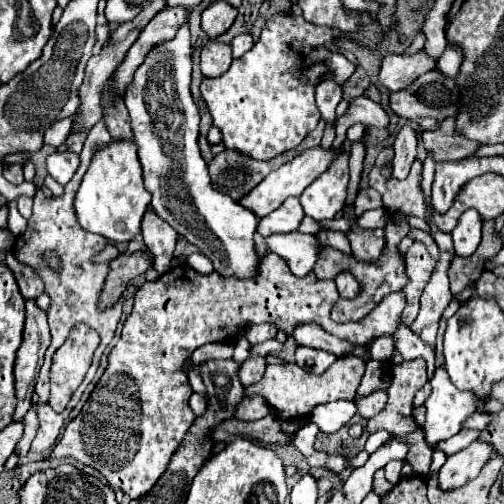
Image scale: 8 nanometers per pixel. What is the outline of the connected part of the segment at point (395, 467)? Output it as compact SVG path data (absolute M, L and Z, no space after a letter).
M390 460L390 462L386 464L384 472L386 472L386 480L388 480L390 484L396 484L396 482L400 480L400 470L402 470L402 464L404 464L404 462L400 462L400 460Z

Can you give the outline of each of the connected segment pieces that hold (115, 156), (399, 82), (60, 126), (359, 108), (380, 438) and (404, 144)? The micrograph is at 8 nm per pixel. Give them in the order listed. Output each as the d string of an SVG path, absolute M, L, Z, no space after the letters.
M112 140L104 148L96 148L90 168L84 174L80 190L74 200L78 222L88 232L100 234L110 242L130 242L140 232L140 222L150 206L150 192L142 182L142 168L138 164L132 140Z
M418 52L412 58L400 56L400 54L388 54L382 60L378 80L390 92L398 92L408 88L414 78L422 76L432 68L434 68L434 60L430 60L424 52Z
M64 118L56 124L52 124L46 134L44 134L44 144L50 144L50 146L60 146L66 142L68 134L70 134L70 126L72 126L72 118Z
M358 96L350 100L350 106L336 123L336 138L331 146L334 150L342 147L346 139L346 132L352 124L364 124L374 128L384 128L388 124L388 116L380 104L372 102L366 96Z
M372 432L372 434L368 436L368 442L366 442L368 454L372 454L372 452L374 452L376 448L380 448L382 444L386 444L390 438L392 438L392 436L390 436L388 432Z
M402 126L402 130L396 136L394 142L394 160L392 160L392 174L398 180L404 180L410 172L410 166L416 158L416 132L412 130L412 126Z

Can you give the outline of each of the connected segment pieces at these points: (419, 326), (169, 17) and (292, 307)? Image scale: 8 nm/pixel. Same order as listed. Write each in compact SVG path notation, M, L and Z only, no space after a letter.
M428 222L432 228L432 238L436 240L436 244L442 248L440 252L440 260L436 264L436 270L430 278L430 282L426 284L422 298L420 298L420 314L418 318L412 322L412 330L430 346L436 346L436 332L438 332L438 322L442 318L444 308L448 306L448 302L452 300L452 292L448 288L448 276L446 276L446 268L450 264L450 252L454 252L452 248L452 236L444 234L442 230L436 228L436 224Z
M166 6L162 12L158 12L158 16L154 16L154 20L148 22L148 26L138 36L138 40L132 44L132 48L128 50L124 62L116 68L114 88L120 94L124 94L126 84L132 80L136 68L144 62L148 50L152 46L156 46L158 42L174 38L178 28L186 22L188 22L188 10L184 6L174 6L174 8Z
M268 252L260 258L258 276L254 280L222 280L218 272L200 274L188 264L174 266L158 280L146 282L142 288L138 288L134 296L134 308L124 322L118 344L108 354L108 366L100 382L92 390L88 404L84 404L82 412L68 422L62 438L48 458L72 456L78 462L100 470L112 488L122 488L130 498L144 496L164 474L170 458L180 448L186 432L194 424L196 416L188 406L192 388L188 384L186 372L182 370L182 364L192 356L198 346L206 342L234 342L238 330L246 330L250 324L262 322L276 322L276 326L288 336L292 334L296 324L316 322L332 336L338 336L352 344L368 344L372 336L378 338L392 334L398 328L400 314L406 306L404 294L394 292L388 294L364 320L336 324L330 320L330 308L336 302L336 294L338 290L334 280L318 280L314 272L298 278L290 272L290 268L286 268L286 262L282 262L280 256L274 256L274 252Z

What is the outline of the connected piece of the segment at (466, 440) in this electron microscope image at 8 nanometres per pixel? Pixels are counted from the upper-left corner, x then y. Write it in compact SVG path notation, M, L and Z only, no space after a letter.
M461 429L460 432L453 437L439 442L435 446L435 450L442 450L447 456L450 456L467 446L479 437L479 432L471 429Z

